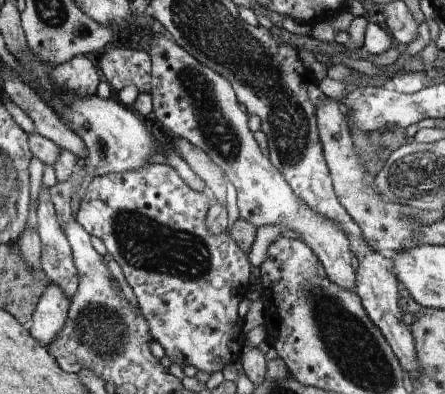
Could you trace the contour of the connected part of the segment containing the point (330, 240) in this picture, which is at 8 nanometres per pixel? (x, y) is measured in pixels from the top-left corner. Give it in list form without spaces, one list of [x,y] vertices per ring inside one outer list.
[[[152,32],[151,50],[151,97],[153,111],[162,126],[174,134],[174,138],[186,139],[190,144],[201,148],[225,172],[237,190],[239,216],[258,227],[284,223],[288,229],[302,234],[304,242],[316,253],[324,264],[327,276],[344,290],[354,292],[357,282],[352,268],[352,251],[347,235],[331,220],[314,212],[294,191],[283,173],[272,164],[270,158],[262,154],[253,132],[248,129],[250,114],[236,96],[234,85],[219,72],[202,64],[184,47],[176,44],[168,34]]]

